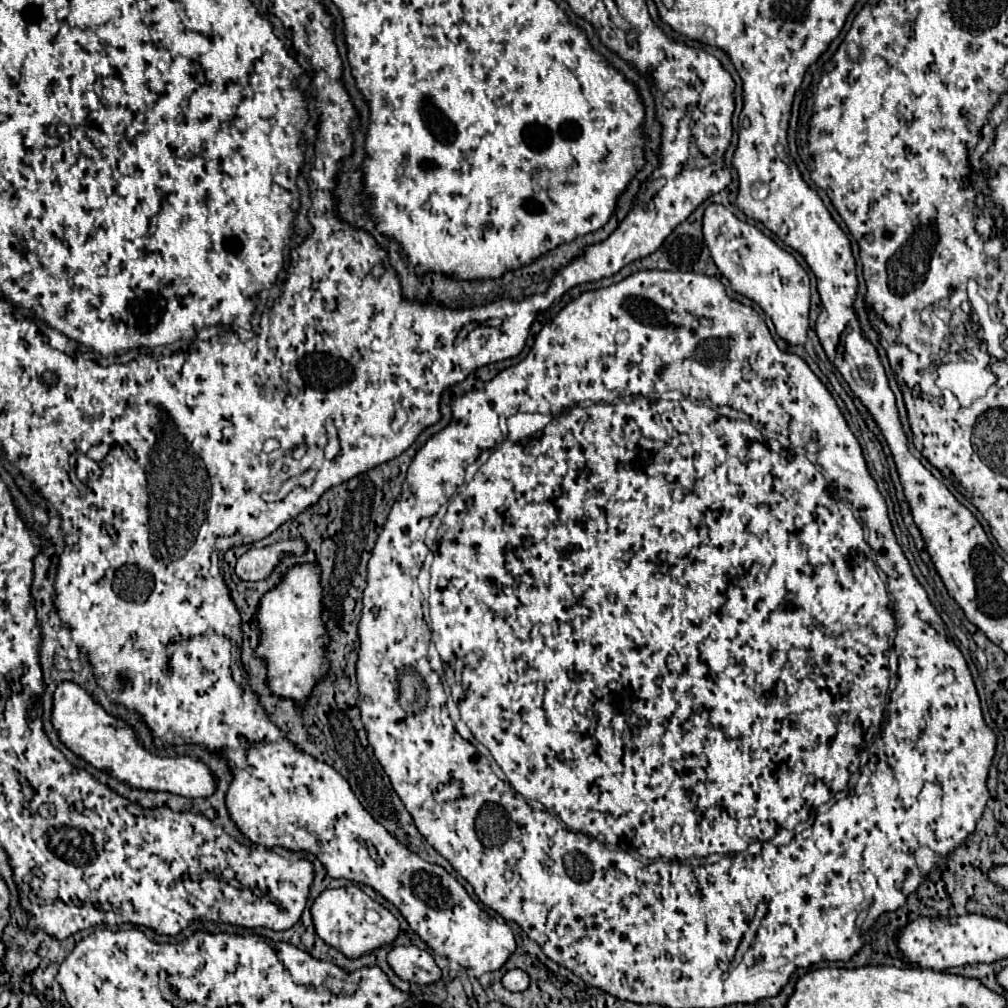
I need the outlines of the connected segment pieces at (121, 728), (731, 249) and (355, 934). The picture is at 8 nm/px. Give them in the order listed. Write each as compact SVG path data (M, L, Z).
M64 681L54 691L52 725L60 741L78 757L86 759L92 767L110 773L114 779L134 789L168 791L182 797L210 797L216 789L216 779L210 769L192 757L158 757L142 749L134 731L122 721L108 715L92 697L86 697L78 685Z
M710 203L704 211L704 241L720 273L730 281L730 287L752 299L766 317L772 319L776 333L790 345L804 345L808 339L810 310L810 279L800 263L754 225L740 221L720 203Z
M356 885L322 891L312 903L310 913L312 913L312 921L314 921L314 929L318 937L326 945L344 953L348 959L358 959L380 947L386 947L400 933L398 919L388 909L384 909L380 903L372 901L366 893L362 893L360 887Z

